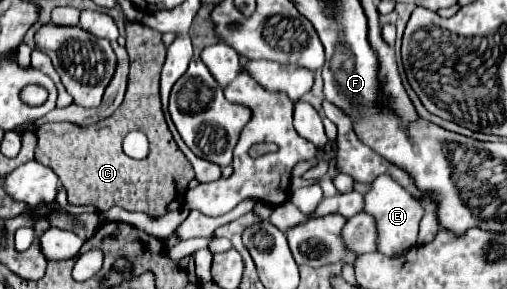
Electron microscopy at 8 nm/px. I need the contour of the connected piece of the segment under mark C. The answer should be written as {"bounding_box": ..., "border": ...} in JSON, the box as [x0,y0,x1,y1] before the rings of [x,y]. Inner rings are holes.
{"bounding_box":[40,22,194,218],"border":[[[126,22],[126,34],[130,80],[122,106],[110,118],[90,126],[78,126],[72,122],[42,124],[40,136],[46,138],[46,148],[60,148],[64,158],[80,156],[80,168],[76,164],[64,166],[64,188],[70,205],[94,205],[102,212],[120,206],[130,212],[140,210],[152,218],[160,218],[182,206],[184,190],[194,178],[194,170],[188,158],[178,150],[160,106],[160,70],[166,60],[166,48],[160,40],[162,34],[138,22]],[[132,130],[140,130],[148,136],[150,154],[146,160],[126,158],[122,152],[122,140]]]}

